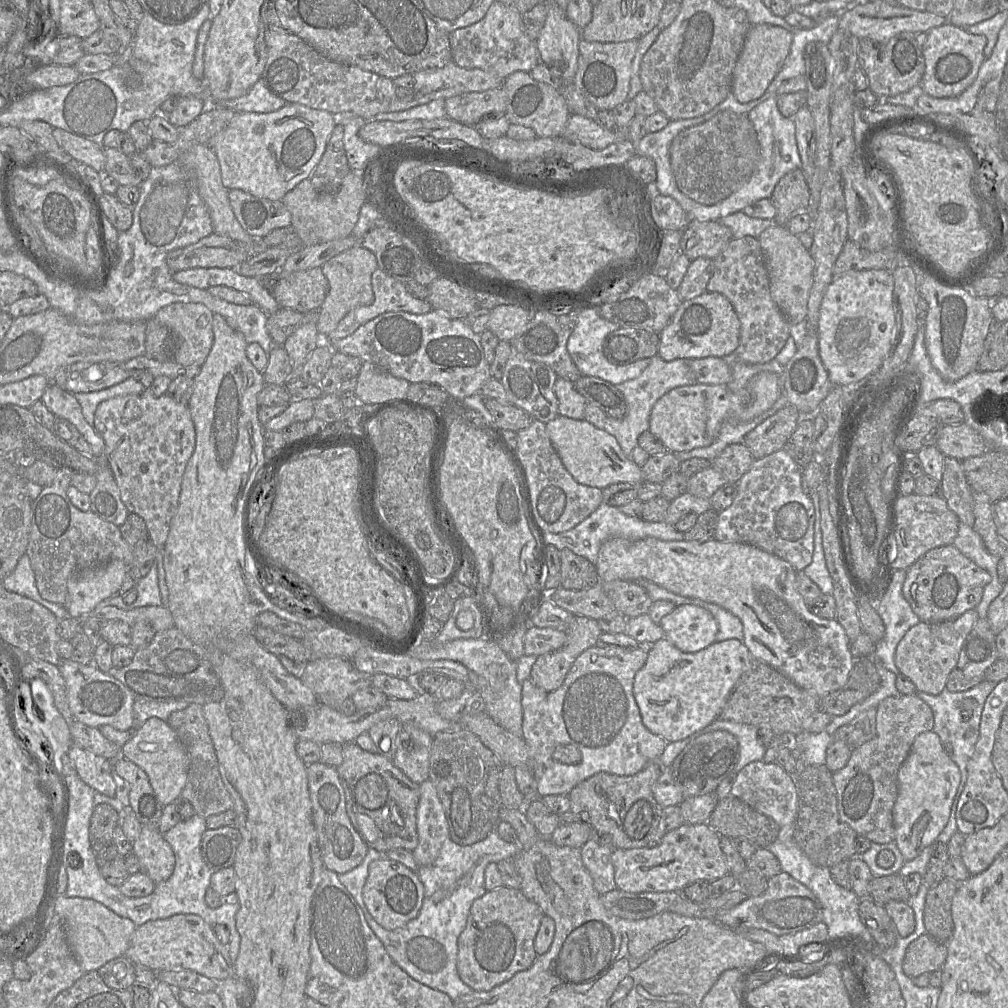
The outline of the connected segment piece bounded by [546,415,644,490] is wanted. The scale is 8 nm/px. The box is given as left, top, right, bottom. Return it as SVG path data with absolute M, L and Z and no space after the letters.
M558 415L546 423L546 433L564 467L577 483L603 490L617 483L639 485L644 482L641 467L624 454L616 438L585 419Z

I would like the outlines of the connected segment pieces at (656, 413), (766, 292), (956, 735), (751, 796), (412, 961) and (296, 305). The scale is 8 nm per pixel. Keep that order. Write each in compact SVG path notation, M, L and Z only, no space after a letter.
M760 372L743 389L732 392L724 384L678 386L657 400L650 418L649 431L670 452L706 447L716 439L726 420L748 422L768 411L782 394L781 377L773 372Z
M758 238L731 239L712 260L712 274L706 292L718 292L732 304L740 321L739 344L734 351L746 363L766 363L776 357L790 336L790 323L770 294L769 276Z
M984 680L973 688L962 692L950 692L946 688L938 695L916 692L918 697L928 704L932 710L934 715L934 727L932 731L940 737L941 742L951 744L952 751L949 757L956 763L960 770L960 784L953 799L955 800L955 812L967 781L967 764L979 737L984 703L996 685L995 682Z
M753 761L736 776L730 795L748 804L754 810L773 819L779 827L795 824L798 814L798 795L793 777L777 763Z
M497 830L469 846L460 846L448 838L436 860L431 865L418 867L416 871L424 887L423 903L418 915L395 930L381 927L372 918L362 896L369 864L385 858L386 853L369 848L361 864L349 872L339 874L338 879L361 908L368 926L382 942L393 962L417 982L446 993L455 1002L461 996L473 992L457 972L458 938L466 927L473 902L487 891L484 884L485 868L489 863L512 860L521 849L518 841L510 843L501 839Z
M317 267L279 279L272 295L279 307L305 313L318 311L328 291L328 280L321 267Z

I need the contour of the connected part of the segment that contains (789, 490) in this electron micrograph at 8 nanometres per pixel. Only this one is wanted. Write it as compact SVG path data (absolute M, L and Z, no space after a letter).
M784 450L754 459L749 470L735 484L737 494L732 504L720 512L714 539L724 543L745 543L787 561L797 572L811 562L814 552L815 511L811 497L802 490L802 469Z

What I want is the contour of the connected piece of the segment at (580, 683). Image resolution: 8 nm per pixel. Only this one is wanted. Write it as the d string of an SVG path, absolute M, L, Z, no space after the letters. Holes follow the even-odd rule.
M639 645L635 649L625 649L616 646L593 646L583 651L572 664L563 684L555 691L548 692L536 686L531 679L522 683L521 705L522 705L522 729L523 739L526 742L531 756L535 760L533 775L537 782L537 796L543 798L548 795L568 795L574 787L591 776L605 772L618 776L633 776L640 772L649 761L658 760L667 742L662 737L651 733L643 724L641 714L633 694L633 684L636 673L645 665L648 657L648 645ZM558 745L573 745L579 753L579 762L577 764L563 764L554 760L553 752Z

